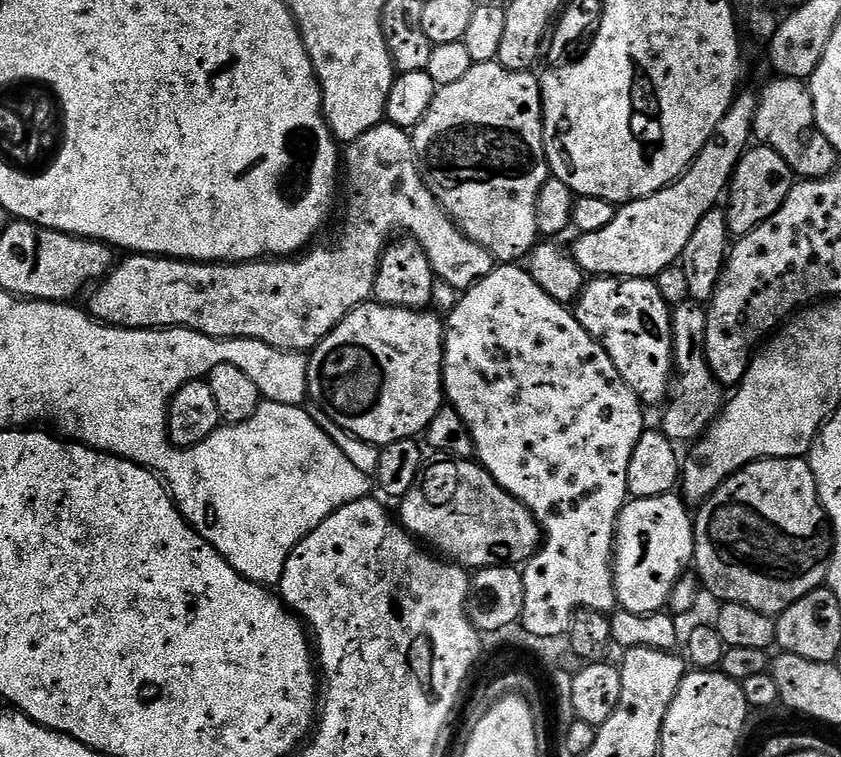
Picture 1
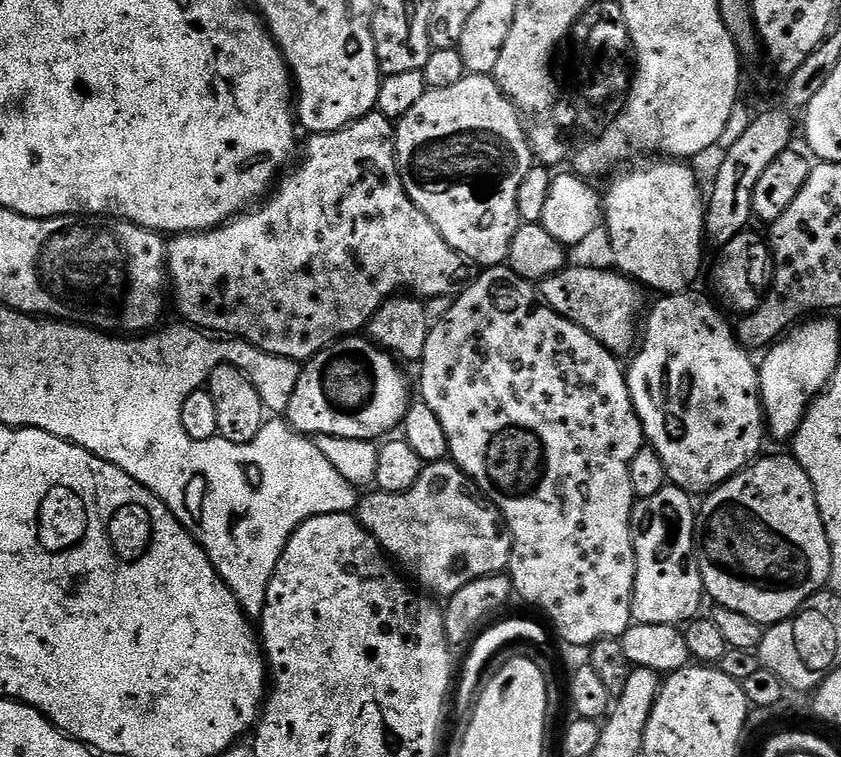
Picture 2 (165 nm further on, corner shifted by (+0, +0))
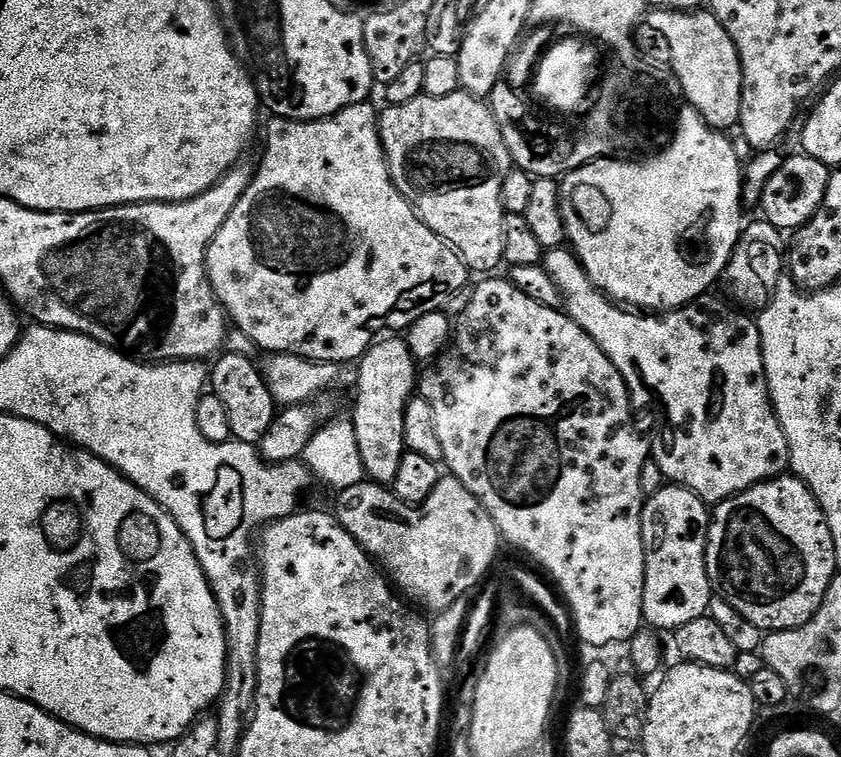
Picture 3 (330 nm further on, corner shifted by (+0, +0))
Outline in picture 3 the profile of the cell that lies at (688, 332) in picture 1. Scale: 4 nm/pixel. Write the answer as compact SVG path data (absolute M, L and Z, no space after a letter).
M568 246L547 249L542 267L550 276L550 282L554 282L554 286L560 292L563 311L567 312L568 317L602 349L606 358L610 358L610 362L622 374L628 387L628 394L632 397L633 409L649 408L652 411L657 428L656 437L651 437L650 440L650 456L662 470L665 481L682 488L688 488L703 498L705 504L715 506L721 500L728 500L731 496L736 496L739 492L746 491L747 488L753 488L755 484L761 484L764 480L772 480L776 476L785 475L786 469L789 467L788 443L786 442L786 434L776 417L776 411L772 409L772 399L768 397L764 352L760 349L760 326L751 315L729 306L723 299L720 299L721 301L708 300L709 298L701 298L694 304L688 304L685 308L673 308L659 314L645 314L640 310L625 310L619 303L613 302L605 296L602 289L594 286L594 282L586 274L584 267L580 265L580 259Z

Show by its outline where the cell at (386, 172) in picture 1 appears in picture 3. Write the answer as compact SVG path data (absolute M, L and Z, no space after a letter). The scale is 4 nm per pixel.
M371 103L355 104L324 120L286 120L283 118L269 119L268 137L264 140L264 157L260 160L260 168L255 169L250 186L242 198L238 198L238 206L222 222L222 230L210 242L208 247L208 277L210 286L218 298L231 323L246 338L250 338L253 345L261 348L265 354L296 355L303 359L318 363L344 366L347 360L359 361L371 344L381 339L382 334L389 328L389 333L400 334L409 328L422 314L441 311L444 303L455 292L469 287L470 273L467 266L460 261L460 255L430 226L420 220L419 214L412 209L412 204L392 181L388 169L388 160L384 156L384 147L380 141L380 126L377 109L371 108Z

